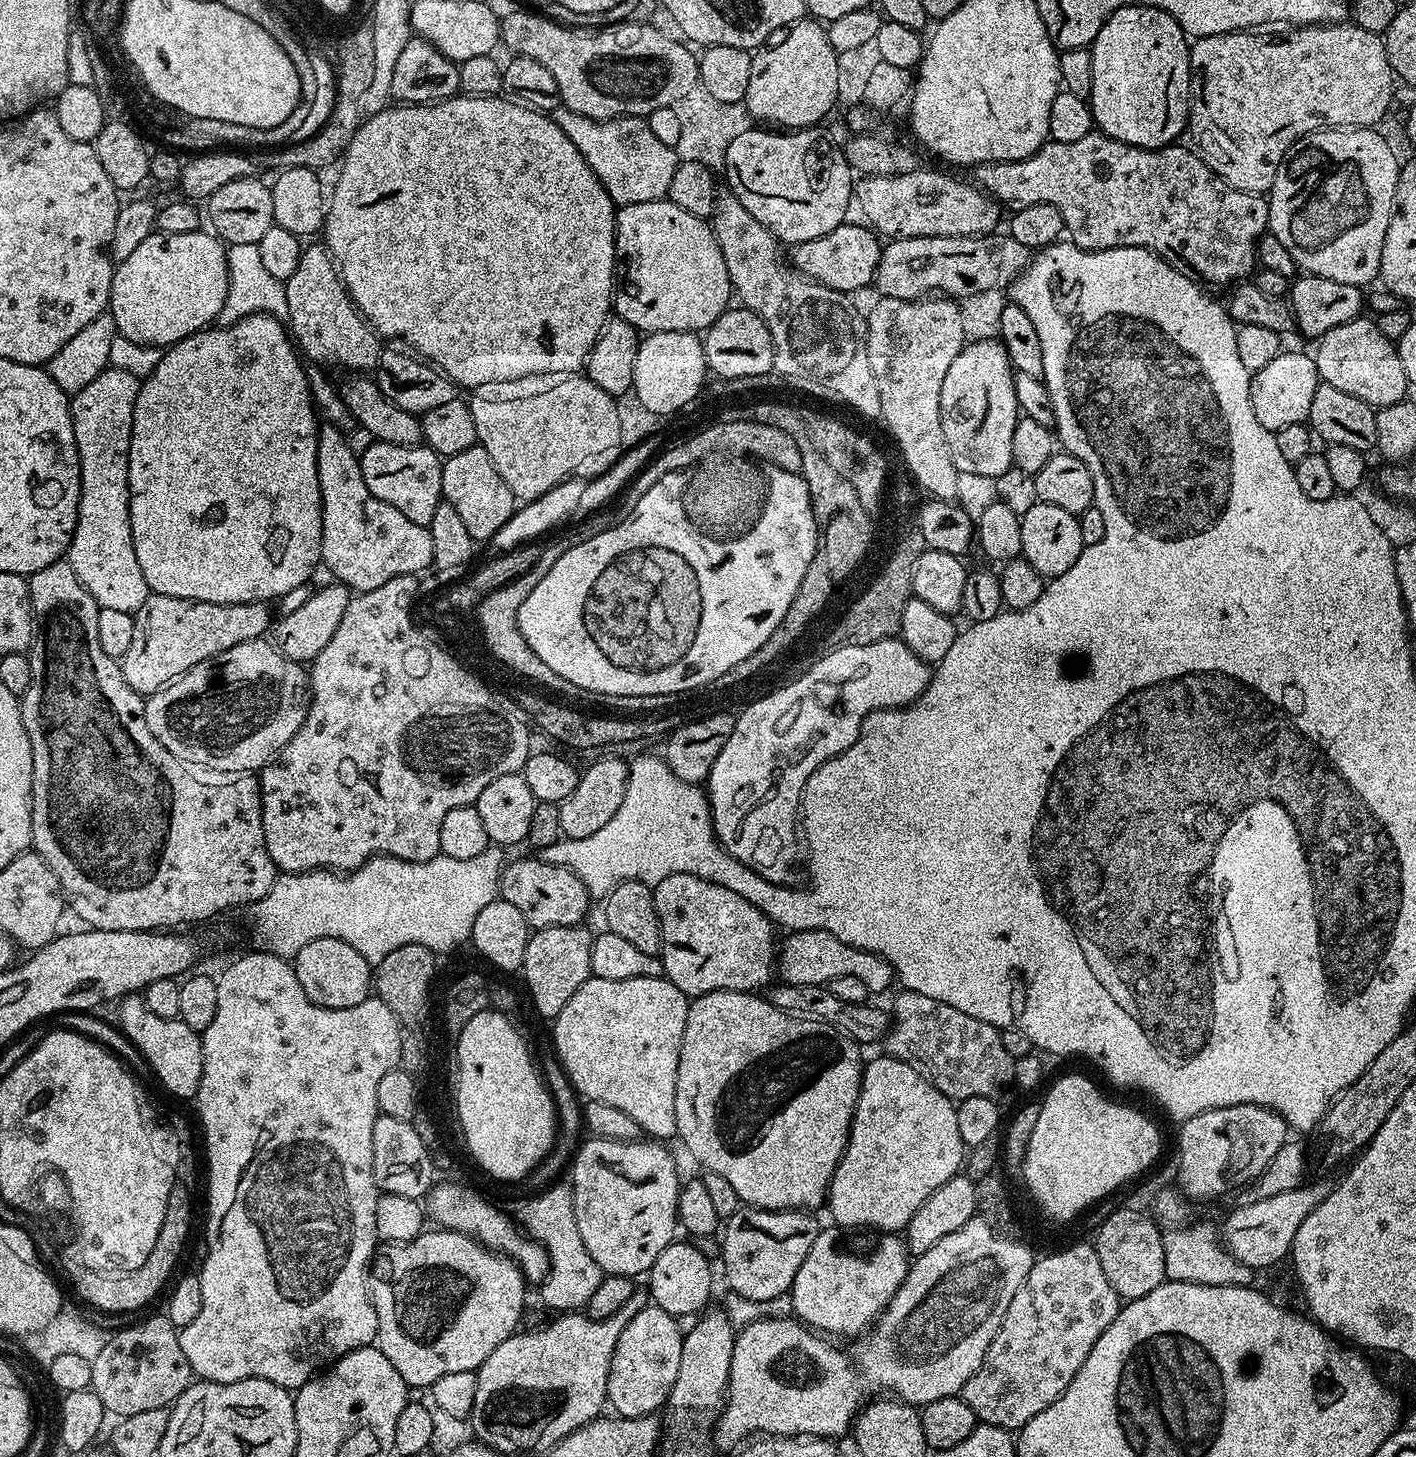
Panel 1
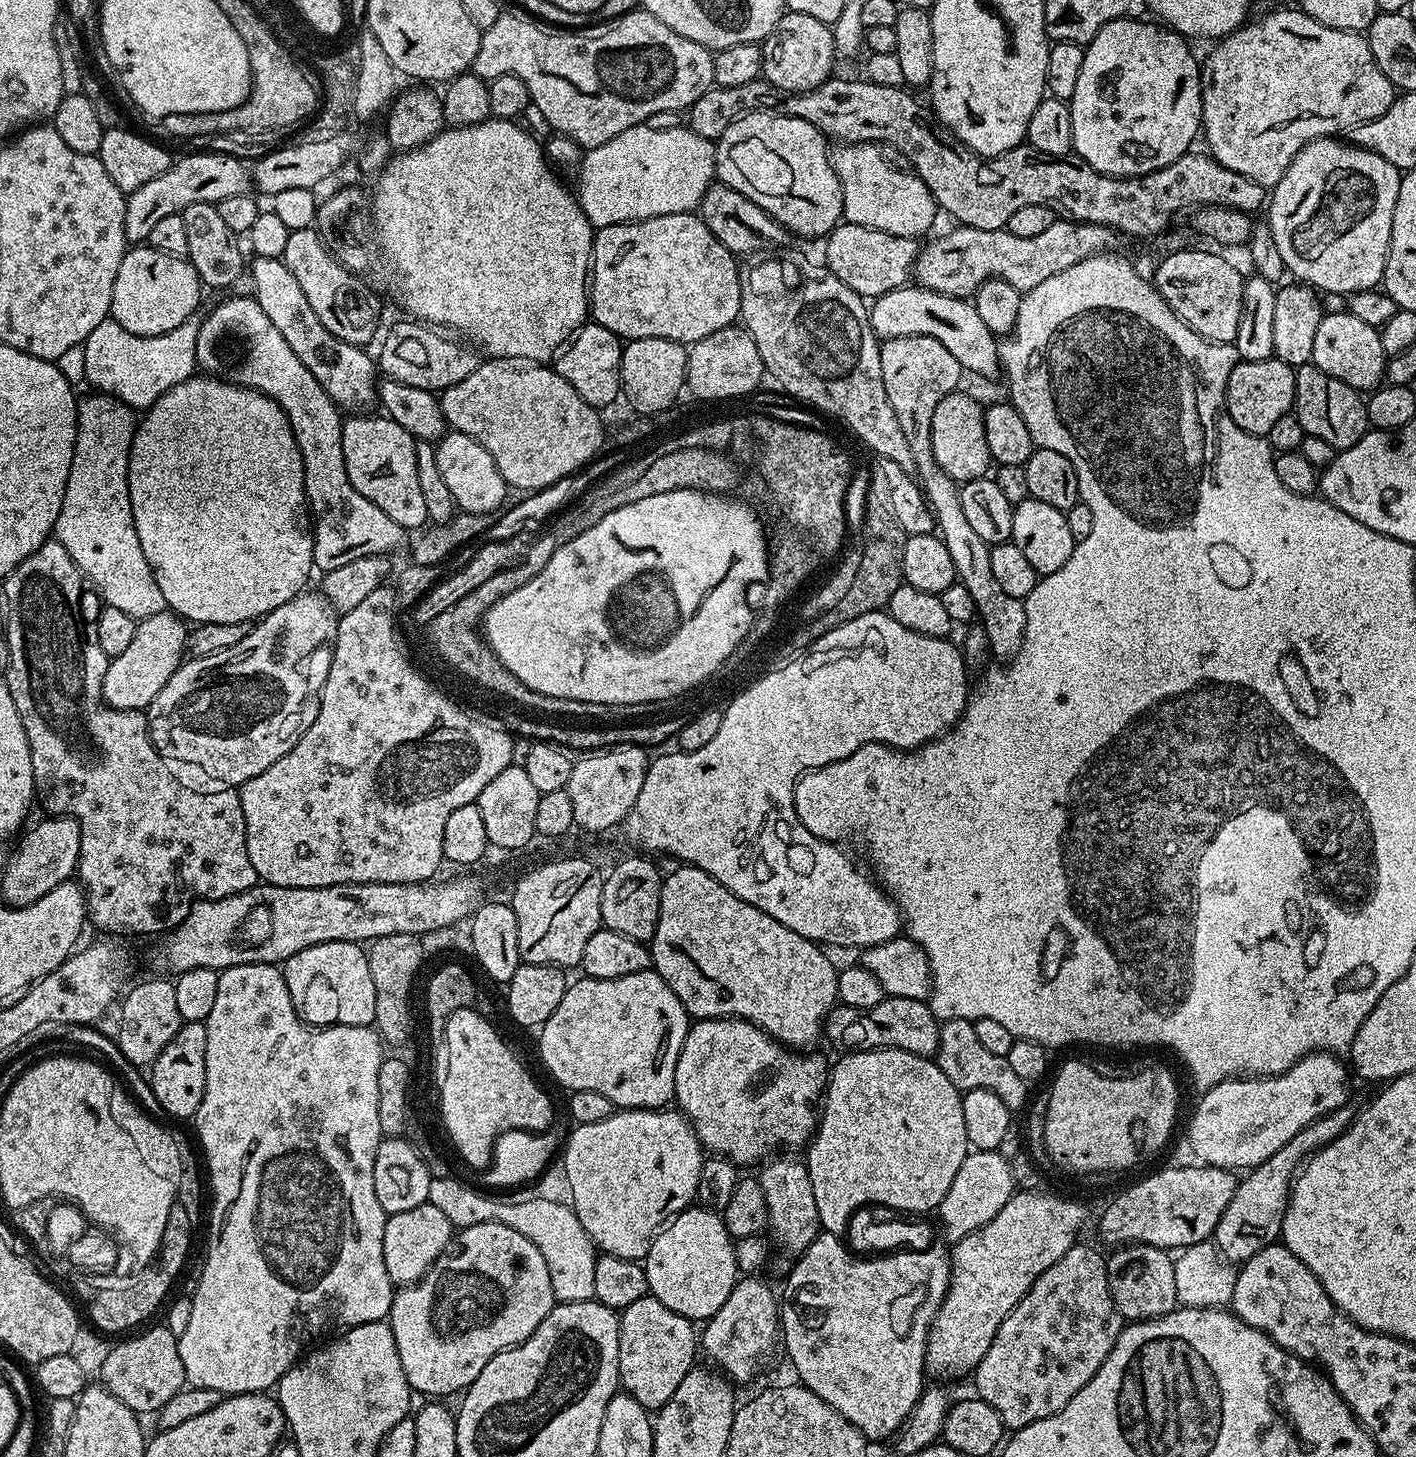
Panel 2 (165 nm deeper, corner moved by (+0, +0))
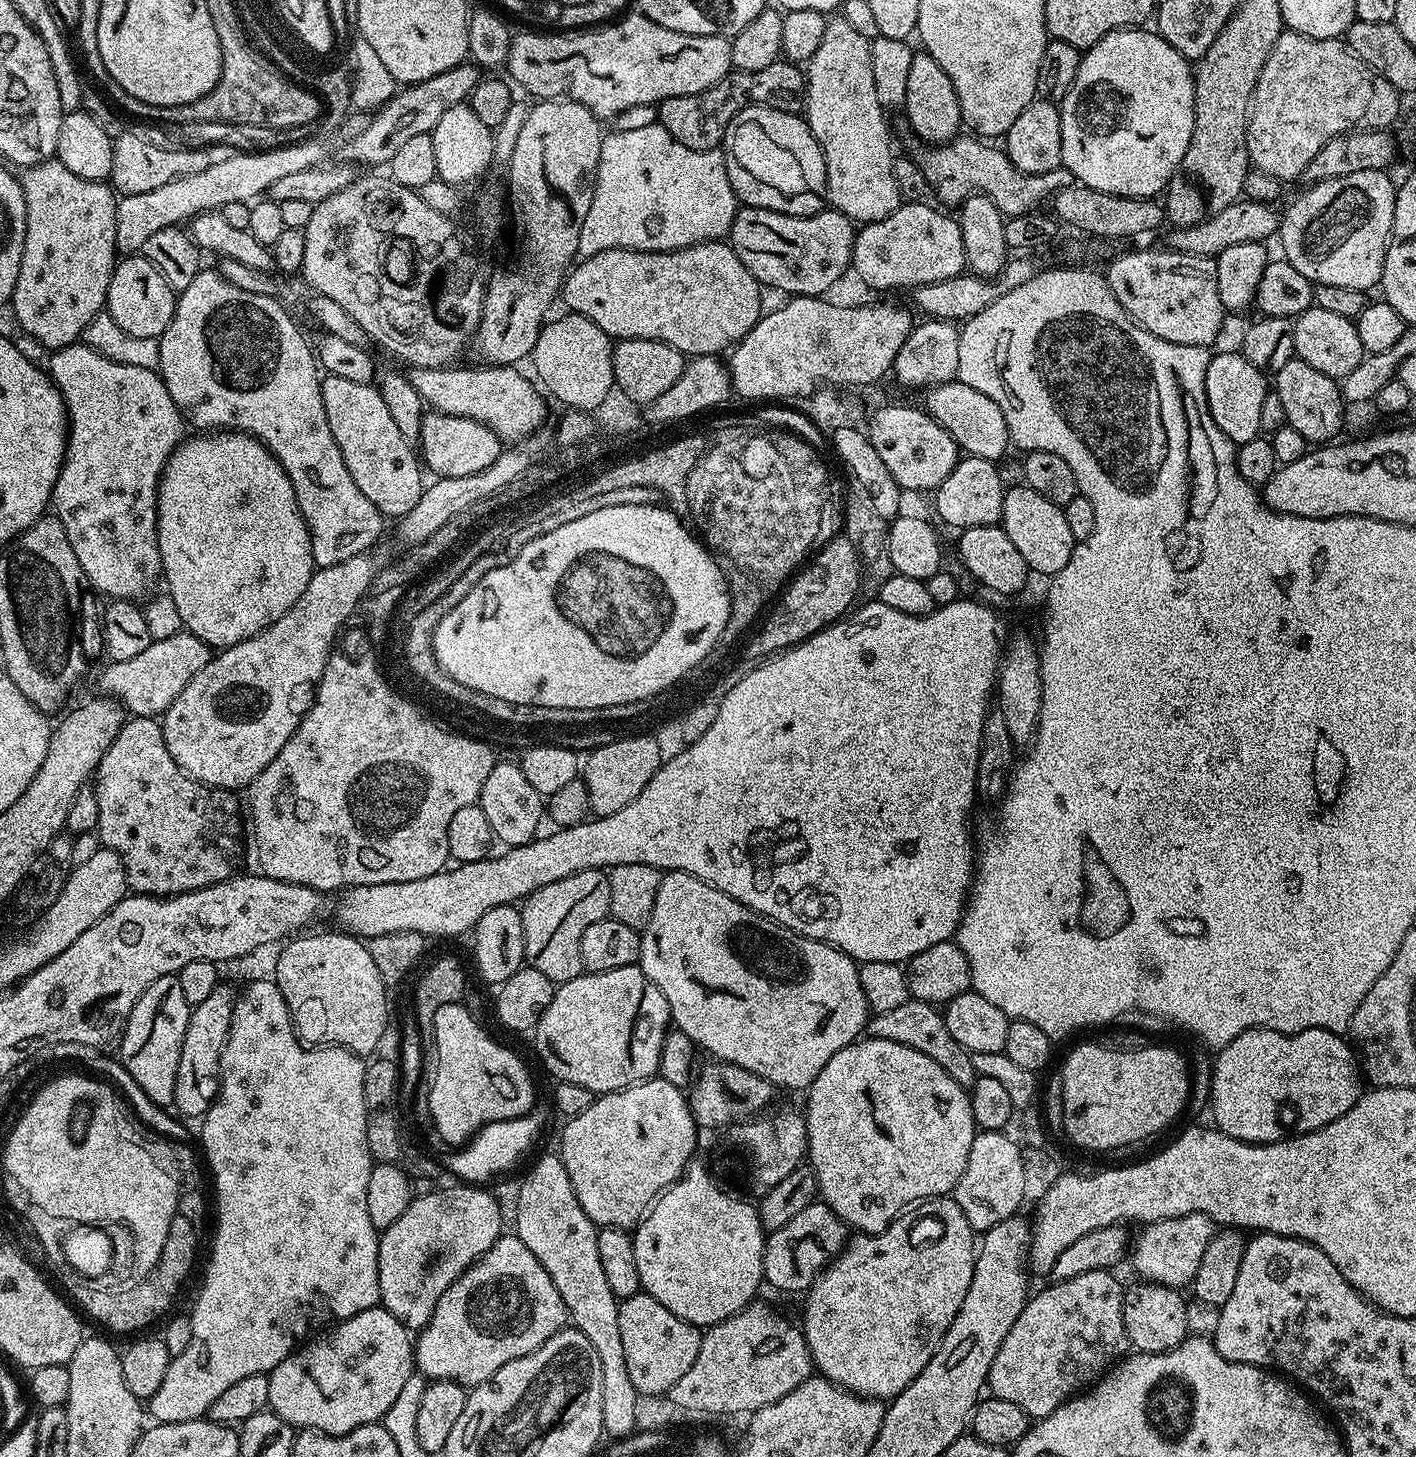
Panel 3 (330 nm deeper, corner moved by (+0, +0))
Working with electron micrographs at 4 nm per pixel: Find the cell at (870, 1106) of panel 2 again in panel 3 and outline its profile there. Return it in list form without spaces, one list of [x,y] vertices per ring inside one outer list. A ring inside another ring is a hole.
[[[861,1038],[855,1044],[838,1050],[838,1054],[834,1054],[834,1058],[830,1058],[830,1062],[822,1066],[822,1074],[814,1078],[814,1082],[806,1090],[806,1096],[808,1096],[808,1108],[803,1109],[804,1121],[808,1127],[806,1160],[816,1176],[819,1199],[828,1204],[830,1210],[834,1210],[834,1214],[843,1224],[847,1224],[849,1229],[857,1233],[875,1234],[886,1230],[889,1224],[897,1219],[899,1212],[896,1211],[914,1203],[915,1200],[931,1201],[933,1198],[949,1195],[966,1170],[966,1158],[970,1158],[970,1146],[978,1131],[969,1093],[958,1082],[954,1082],[954,1078],[950,1078],[950,1074],[946,1074],[946,1070],[942,1070],[938,1062],[926,1058],[926,1054],[918,1050],[910,1050],[910,1046],[902,1046],[898,1042]]]

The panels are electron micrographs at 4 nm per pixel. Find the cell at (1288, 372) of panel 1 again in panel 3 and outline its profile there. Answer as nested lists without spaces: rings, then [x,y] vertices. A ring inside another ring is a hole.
[[[1239,351],[1220,352],[1211,357],[1206,370],[1206,398],[1208,409],[1222,434],[1239,446],[1261,435],[1260,423],[1266,398],[1270,394],[1270,380]]]

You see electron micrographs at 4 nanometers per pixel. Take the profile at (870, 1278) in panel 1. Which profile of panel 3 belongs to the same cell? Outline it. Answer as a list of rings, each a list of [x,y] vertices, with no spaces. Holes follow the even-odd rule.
[[[951,1195],[939,1197],[935,1204],[938,1210],[936,1212],[942,1214],[944,1224],[944,1233],[937,1241],[923,1246],[917,1246],[912,1242],[908,1244],[910,1228],[908,1224],[904,1225],[903,1219],[900,1218],[893,1220],[888,1228],[881,1232],[853,1235],[847,1241],[844,1251],[820,1273],[820,1277],[815,1280],[803,1297],[805,1300],[802,1331],[806,1338],[806,1346],[812,1355],[815,1371],[831,1384],[836,1384],[839,1388],[844,1389],[845,1392],[853,1392],[856,1396],[881,1402],[895,1400],[898,1394],[902,1394],[902,1390],[906,1390],[906,1386],[910,1386],[910,1382],[914,1382],[914,1378],[918,1378],[918,1374],[922,1374],[922,1370],[926,1370],[926,1362],[930,1362],[930,1358],[946,1334],[946,1330],[950,1330],[950,1322],[954,1322],[954,1314],[958,1314],[958,1310],[962,1306],[962,1298],[966,1298],[966,1290],[970,1290],[970,1282],[974,1278],[976,1269],[977,1237],[973,1233],[970,1222],[966,1222],[966,1214],[962,1214],[962,1206],[958,1206],[958,1202]]]

